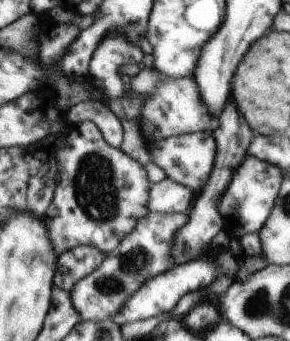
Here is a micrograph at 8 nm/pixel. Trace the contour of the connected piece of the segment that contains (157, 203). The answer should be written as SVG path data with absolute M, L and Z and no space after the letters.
M165 178L160 182L151 183L148 211L164 214L183 213L191 207L191 201L195 200L195 195L192 189Z

